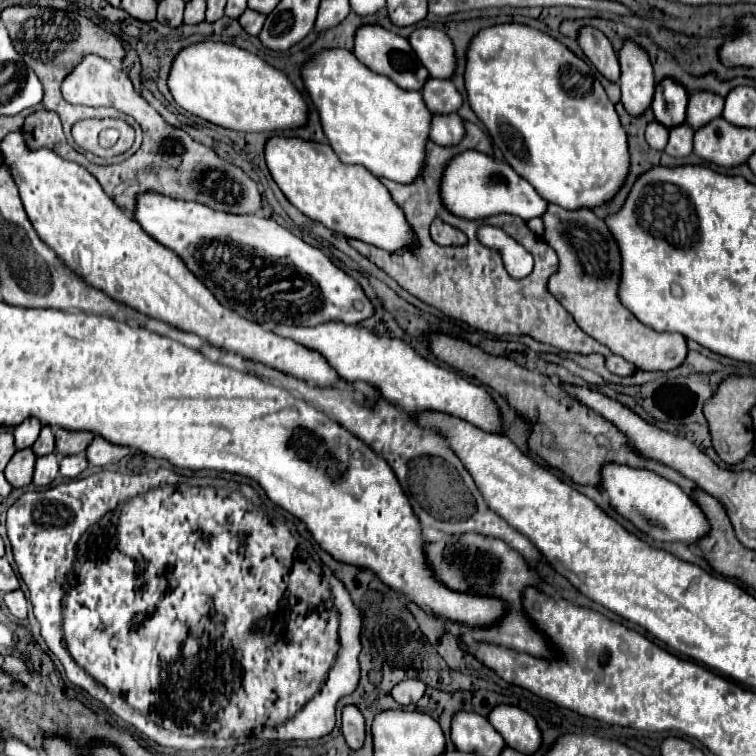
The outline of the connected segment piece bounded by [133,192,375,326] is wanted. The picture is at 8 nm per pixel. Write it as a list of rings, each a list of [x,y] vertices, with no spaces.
[[[155,192],[139,194],[133,216],[149,236],[179,254],[223,306],[247,320],[317,326],[327,320],[357,324],[375,314],[375,306],[355,278],[271,218],[217,212],[199,202],[183,202]]]

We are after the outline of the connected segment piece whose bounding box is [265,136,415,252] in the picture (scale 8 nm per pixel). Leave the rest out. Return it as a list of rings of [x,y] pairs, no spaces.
[[[277,136],[267,142],[265,160],[273,180],[287,200],[311,220],[321,222],[325,228],[347,238],[373,244],[387,252],[415,246],[413,230],[401,206],[391,198],[381,180],[363,166],[343,164],[331,146]]]

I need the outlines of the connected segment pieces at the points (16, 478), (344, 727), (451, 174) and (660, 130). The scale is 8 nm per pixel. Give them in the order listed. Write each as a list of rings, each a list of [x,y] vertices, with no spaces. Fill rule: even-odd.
[[[31,448],[27,450],[17,450],[13,458],[9,460],[5,468],[5,478],[13,488],[21,488],[31,484],[33,478],[33,468],[35,468],[35,454]]]
[[[345,706],[343,708],[343,722],[341,722],[341,732],[347,740],[347,746],[351,750],[361,750],[365,744],[365,718],[355,706]]]
[[[467,150],[449,162],[441,180],[441,198],[447,210],[467,220],[487,218],[503,212],[531,220],[541,218],[547,210],[547,202],[511,166],[477,150]]]
[[[651,122],[647,126],[647,132],[645,132],[645,138],[647,138],[647,144],[655,150],[665,150],[667,146],[667,134],[669,130],[665,126],[661,126],[659,122]]]

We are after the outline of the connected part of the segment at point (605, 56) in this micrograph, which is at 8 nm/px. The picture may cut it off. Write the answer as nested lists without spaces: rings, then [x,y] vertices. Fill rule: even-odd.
[[[583,28],[577,38],[583,54],[589,58],[589,62],[609,80],[617,82],[619,80],[619,60],[617,54],[607,40],[607,36],[601,30],[595,28]]]

